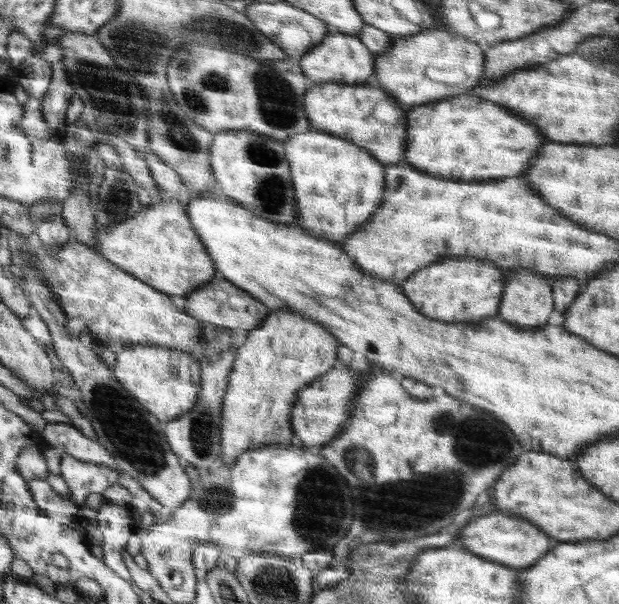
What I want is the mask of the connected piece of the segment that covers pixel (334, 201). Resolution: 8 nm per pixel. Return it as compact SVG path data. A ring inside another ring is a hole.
M312 129L292 136L284 145L289 164L297 172L297 200L301 200L301 228L313 236L339 244L371 222L385 190L385 167L368 149L331 132Z

